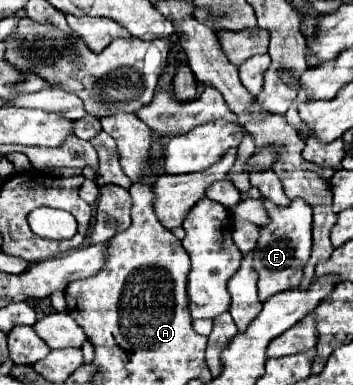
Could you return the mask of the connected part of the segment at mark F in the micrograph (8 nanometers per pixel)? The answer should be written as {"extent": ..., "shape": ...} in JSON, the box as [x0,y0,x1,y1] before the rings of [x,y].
{"extent":[252,199,312,301],"shape":[[[262,199],[262,205],[268,213],[268,223],[260,227],[258,245],[252,253],[254,271],[258,273],[258,293],[260,301],[266,301],[274,293],[296,287],[302,281],[304,265],[312,253],[312,209],[306,201],[292,199],[290,205],[280,207],[272,201]]]}

